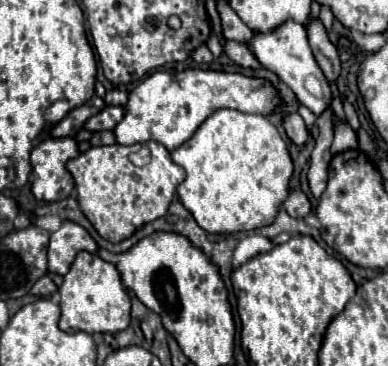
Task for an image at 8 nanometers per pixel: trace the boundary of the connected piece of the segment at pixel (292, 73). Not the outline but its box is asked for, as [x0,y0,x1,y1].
[247,20,331,116]

